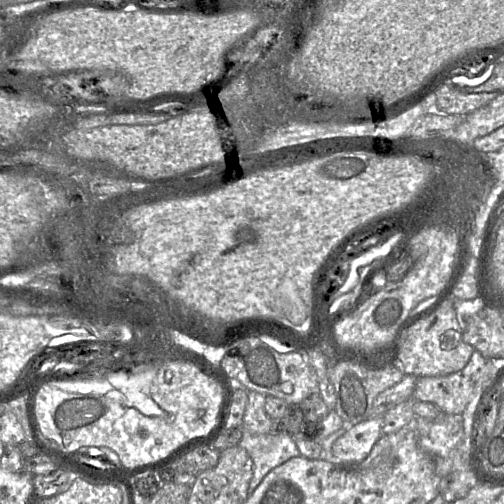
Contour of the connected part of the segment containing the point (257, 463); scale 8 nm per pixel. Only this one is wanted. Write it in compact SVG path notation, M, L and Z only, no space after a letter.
M243 431L238 445L253 461L253 476L249 484L248 496L272 469L293 457L300 456L291 435L285 431L274 431L264 435Z

